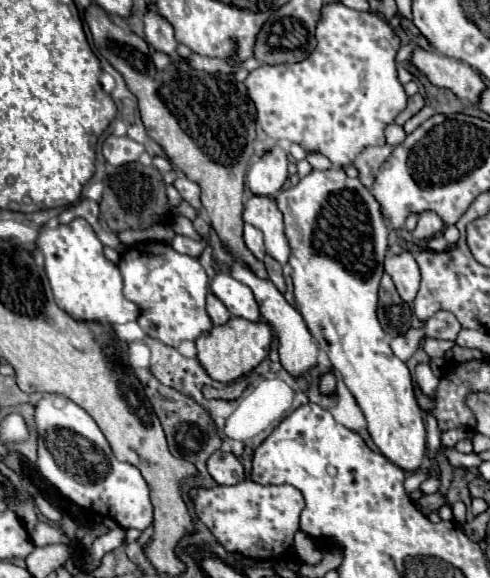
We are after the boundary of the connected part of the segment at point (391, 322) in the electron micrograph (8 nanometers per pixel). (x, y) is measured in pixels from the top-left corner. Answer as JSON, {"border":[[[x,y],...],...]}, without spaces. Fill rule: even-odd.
{"border":[[[388,274],[382,276],[380,282],[380,300],[378,300],[378,320],[386,334],[398,336],[404,334],[412,324],[412,308],[398,296],[394,282]]]}

